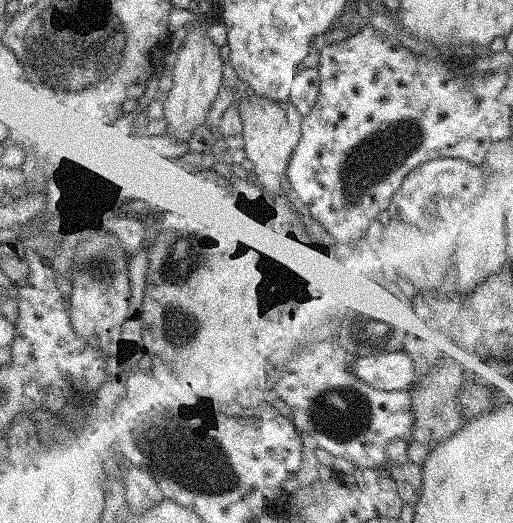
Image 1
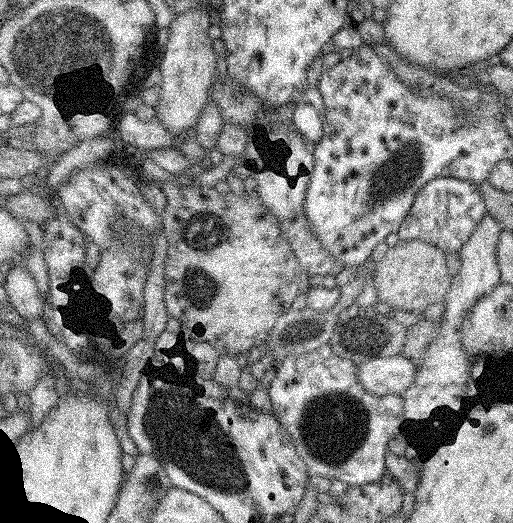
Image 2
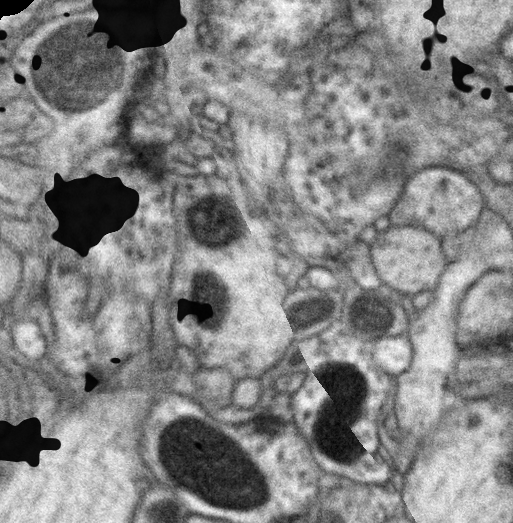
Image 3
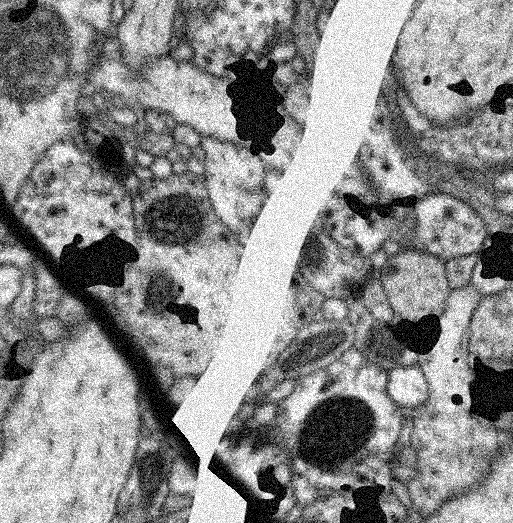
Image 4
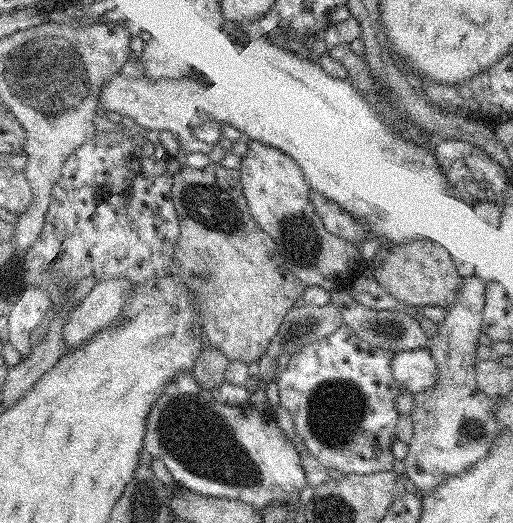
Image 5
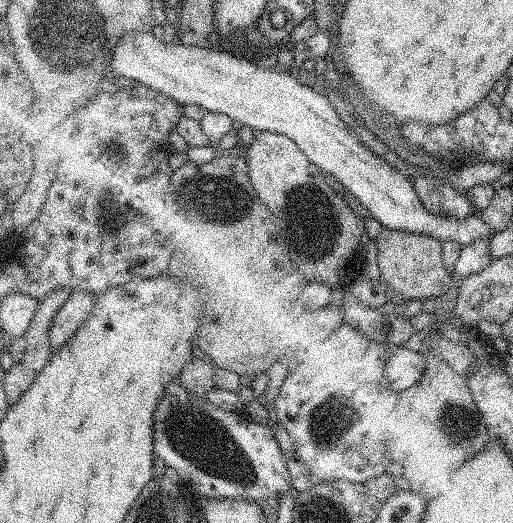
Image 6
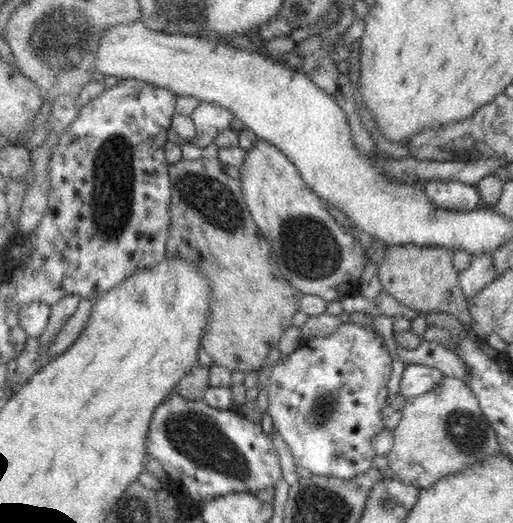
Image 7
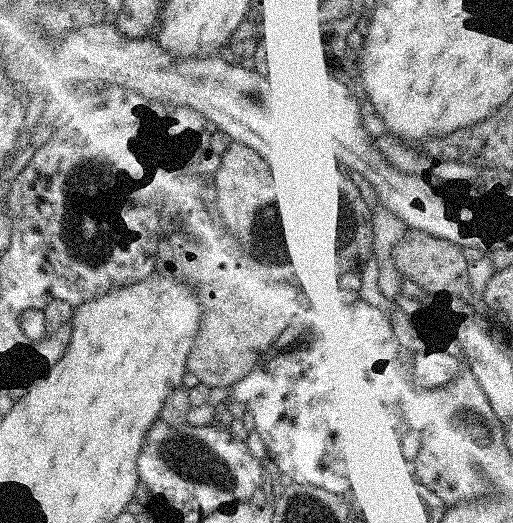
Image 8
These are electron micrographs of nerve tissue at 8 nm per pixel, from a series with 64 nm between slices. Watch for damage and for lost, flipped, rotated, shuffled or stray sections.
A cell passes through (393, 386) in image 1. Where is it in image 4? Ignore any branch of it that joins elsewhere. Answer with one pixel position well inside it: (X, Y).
(408, 387)

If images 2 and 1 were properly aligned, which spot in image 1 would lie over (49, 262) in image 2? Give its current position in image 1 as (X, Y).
(20, 307)

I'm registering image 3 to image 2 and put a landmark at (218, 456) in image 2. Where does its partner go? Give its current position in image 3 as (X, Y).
(238, 475)

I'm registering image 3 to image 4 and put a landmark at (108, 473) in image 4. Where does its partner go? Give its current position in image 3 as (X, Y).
(108, 515)

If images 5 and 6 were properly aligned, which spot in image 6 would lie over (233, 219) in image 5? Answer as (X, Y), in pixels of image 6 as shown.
(237, 204)

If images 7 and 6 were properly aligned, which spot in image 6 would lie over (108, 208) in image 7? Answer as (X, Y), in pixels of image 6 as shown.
(111, 213)

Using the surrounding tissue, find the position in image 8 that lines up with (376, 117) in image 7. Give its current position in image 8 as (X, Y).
(390, 104)

